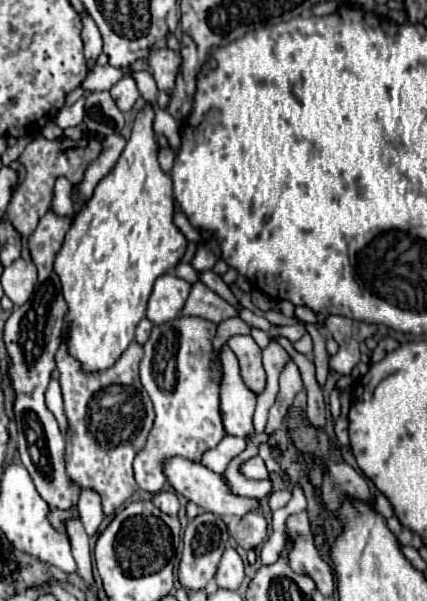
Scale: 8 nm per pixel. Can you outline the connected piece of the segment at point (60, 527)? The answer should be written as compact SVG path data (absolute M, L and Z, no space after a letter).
M50 508L48 512L48 520L54 526L54 530L58 530L60 534L66 534L66 522L70 518L78 518L78 510L70 508L70 510L58 510L58 508Z

